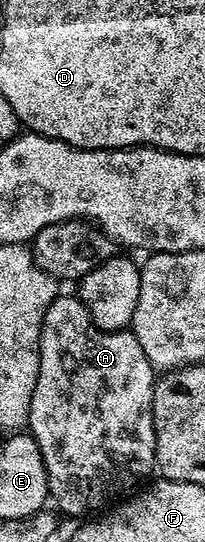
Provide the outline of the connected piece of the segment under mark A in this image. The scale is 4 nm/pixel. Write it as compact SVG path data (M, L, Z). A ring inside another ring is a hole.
M53 298L52 305L47 307L45 311L44 330L40 340L40 372L30 401L27 426L43 455L43 461L47 467L49 494L53 502L56 501L57 510L61 514L64 512L68 515L84 515L80 517L86 517L89 516L86 514L96 509L98 509L97 511L103 510L102 507L108 502L108 504L115 502L116 497L121 498L126 493L124 491L128 490L150 469L153 470L156 457L156 438L154 437L154 421L152 420L152 386L156 383L158 375L131 330L103 331L98 329L94 325L90 313L86 313L86 309L80 304L79 298Z

